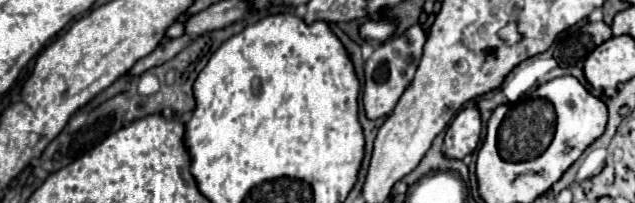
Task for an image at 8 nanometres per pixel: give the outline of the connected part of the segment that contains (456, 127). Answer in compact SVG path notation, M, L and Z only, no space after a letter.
M477 106L463 108L447 128L445 134L445 156L465 158L471 154L481 140L481 112Z

